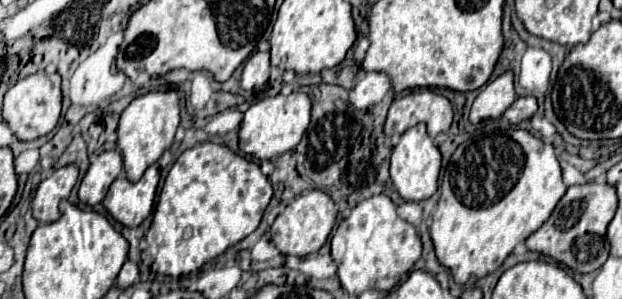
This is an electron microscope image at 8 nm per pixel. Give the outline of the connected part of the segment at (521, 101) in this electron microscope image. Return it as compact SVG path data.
M517 97L513 101L513 105L503 113L513 125L525 121L525 119L531 119L533 113L537 111L537 99L535 97Z

